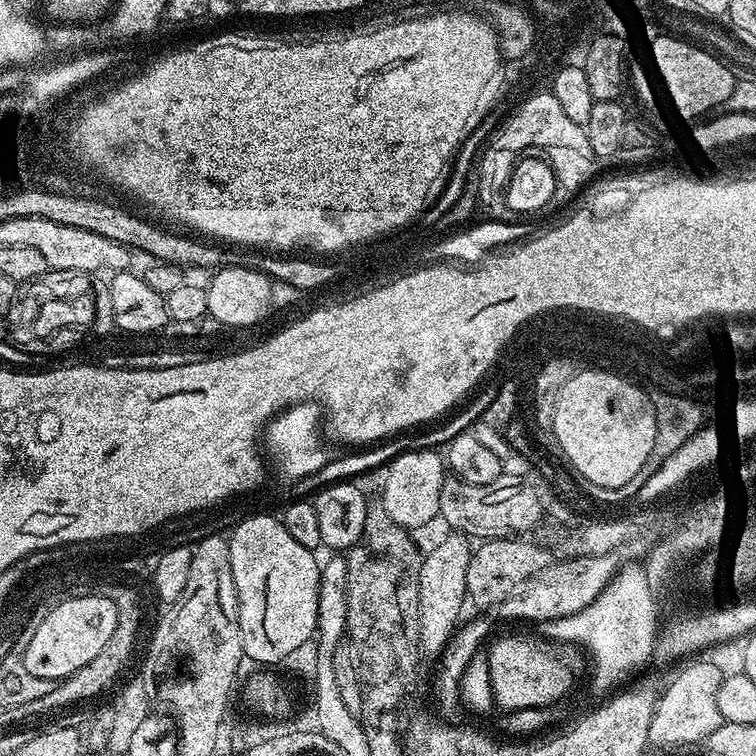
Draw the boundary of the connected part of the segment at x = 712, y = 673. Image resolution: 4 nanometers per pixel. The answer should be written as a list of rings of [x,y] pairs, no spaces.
[[[693,659],[672,680],[672,685],[665,692],[659,693],[656,711],[648,730],[649,741],[656,744],[692,744],[695,740],[703,741],[722,722],[718,710],[716,695],[722,681],[722,673],[711,659]]]

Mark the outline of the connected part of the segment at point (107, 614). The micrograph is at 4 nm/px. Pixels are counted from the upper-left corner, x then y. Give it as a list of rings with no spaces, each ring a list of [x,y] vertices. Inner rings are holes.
[[[74,597],[72,604],[56,608],[56,612],[52,612],[52,616],[48,616],[39,631],[34,633],[24,655],[24,664],[29,673],[38,678],[64,681],[79,668],[86,667],[94,658],[98,658],[102,646],[110,642],[110,634],[114,634],[117,622],[118,610],[110,598]]]

